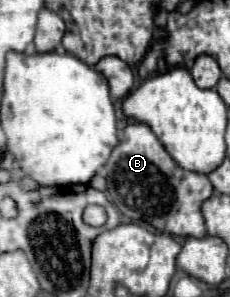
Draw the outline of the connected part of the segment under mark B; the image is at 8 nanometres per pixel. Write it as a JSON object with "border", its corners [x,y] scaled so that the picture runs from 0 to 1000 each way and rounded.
{"border":[[[622,411],[552,418],[535,471],[491,498],[465,566],[465,660],[526,721],[578,747],[639,747],[691,781],[752,795],[891,795],[874,687],[917,667],[926,626],[900,593],[796,572],[709,498],[691,465]]]}

